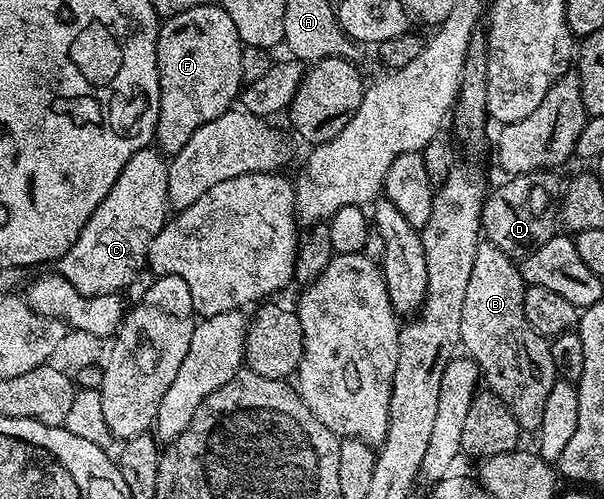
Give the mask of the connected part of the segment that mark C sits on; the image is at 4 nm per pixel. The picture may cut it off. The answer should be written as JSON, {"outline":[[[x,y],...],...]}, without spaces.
{"outline":[[[154,147],[141,149],[124,165],[119,179],[115,180],[111,191],[103,198],[98,208],[84,225],[83,231],[57,262],[57,272],[68,280],[77,292],[85,297],[120,293],[131,284],[139,271],[145,268],[151,240],[162,230],[169,218],[169,193],[167,176],[169,175],[168,159]]]}

